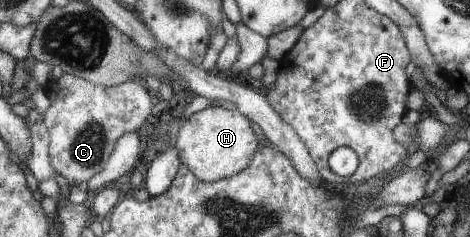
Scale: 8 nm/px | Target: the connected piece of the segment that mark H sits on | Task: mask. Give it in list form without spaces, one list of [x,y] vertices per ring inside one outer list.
[[[209,106],[199,113],[191,115],[182,127],[176,128],[175,149],[180,165],[185,165],[196,179],[205,183],[232,177],[248,168],[251,157],[257,150],[257,137],[251,121],[241,115],[240,108],[229,111],[225,107]]]

